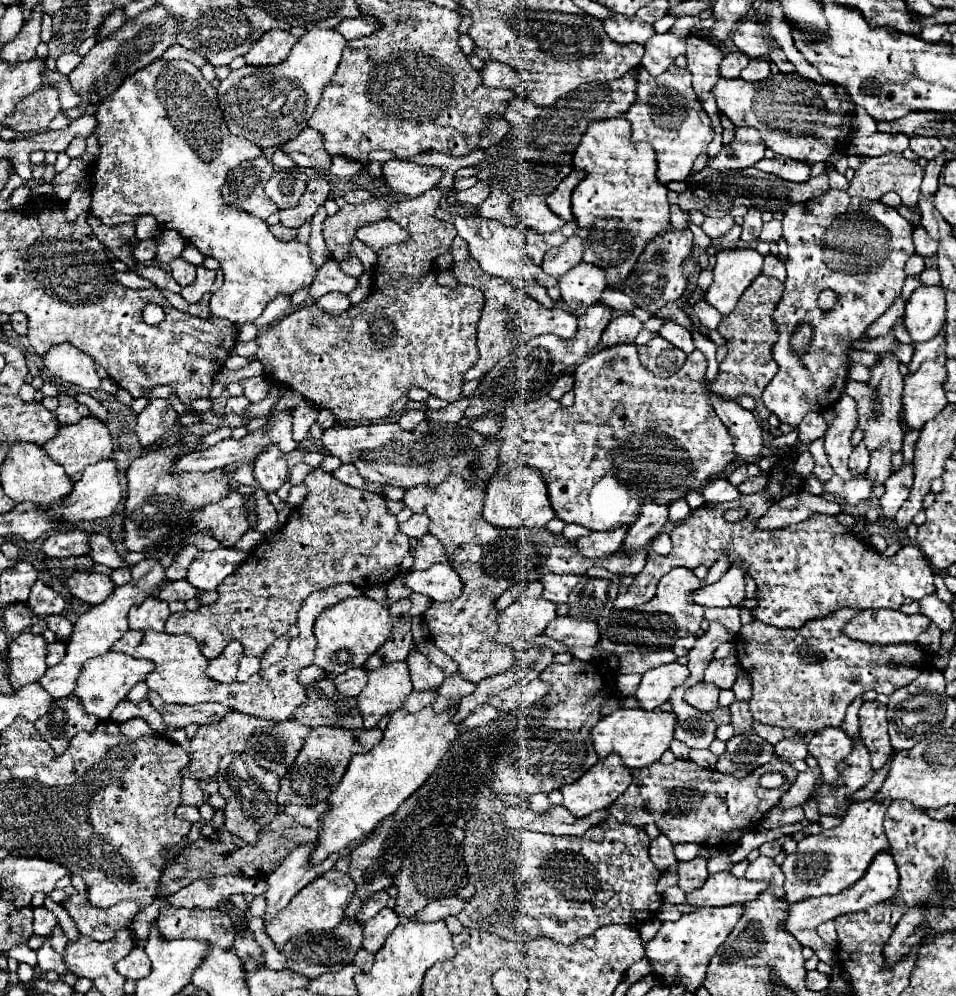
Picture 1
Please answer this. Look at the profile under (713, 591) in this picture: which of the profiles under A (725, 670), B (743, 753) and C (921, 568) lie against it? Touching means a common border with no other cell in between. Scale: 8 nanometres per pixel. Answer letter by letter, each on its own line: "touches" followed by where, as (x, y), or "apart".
A: apart
B: apart
C: touches (739, 567)

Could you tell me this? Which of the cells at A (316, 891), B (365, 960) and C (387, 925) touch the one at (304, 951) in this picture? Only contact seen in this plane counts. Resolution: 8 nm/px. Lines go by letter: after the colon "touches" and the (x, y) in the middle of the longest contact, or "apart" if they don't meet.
A: touches (312, 931)
B: touches (356, 955)
C: touches (362, 935)

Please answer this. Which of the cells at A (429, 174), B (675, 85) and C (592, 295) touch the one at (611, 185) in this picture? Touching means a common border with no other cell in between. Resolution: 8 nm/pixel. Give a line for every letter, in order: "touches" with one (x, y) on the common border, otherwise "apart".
A: apart
B: touches (650, 146)
C: touches (598, 268)

